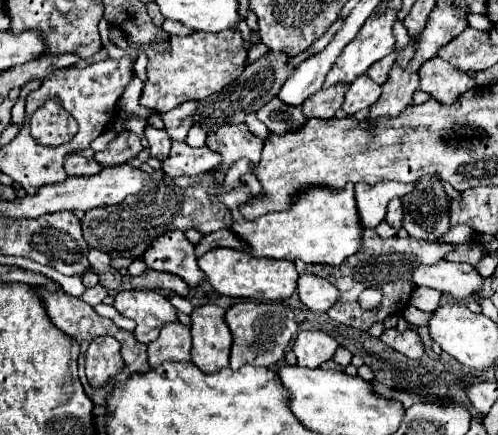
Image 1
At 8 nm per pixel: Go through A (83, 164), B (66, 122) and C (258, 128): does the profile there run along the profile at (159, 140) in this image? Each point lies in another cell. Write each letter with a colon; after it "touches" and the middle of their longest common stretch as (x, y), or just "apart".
A: apart
B: apart
C: apart

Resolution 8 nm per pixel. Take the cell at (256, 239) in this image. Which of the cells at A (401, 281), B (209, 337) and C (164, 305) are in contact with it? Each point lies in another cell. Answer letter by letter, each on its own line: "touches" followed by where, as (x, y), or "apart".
A: touches (335, 265)
B: apart
C: apart

